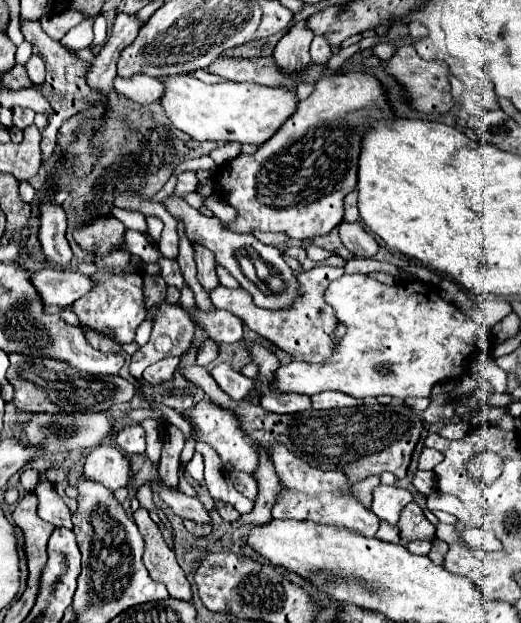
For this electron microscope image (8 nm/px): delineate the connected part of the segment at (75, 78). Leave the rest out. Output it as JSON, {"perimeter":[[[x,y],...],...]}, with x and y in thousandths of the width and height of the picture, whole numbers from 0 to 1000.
{"perimeter":[[[40,34],[40,53],[44,53],[48,66],[60,69],[63,85],[75,88],[90,104],[90,133],[79,140],[79,149],[98,165],[106,181],[94,188],[90,204],[79,210],[79,217],[83,217],[79,242],[83,242],[83,255],[94,255],[98,246],[106,242],[106,226],[109,226],[113,204],[136,188],[136,178],[155,178],[159,172],[175,172],[175,165],[182,165],[182,159],[190,159],[190,152],[182,152],[182,146],[175,146],[175,140],[167,140],[167,108],[175,108],[175,101],[159,101],[159,95],[144,91],[113,66],[102,66],[79,47],[75,34]]]}

